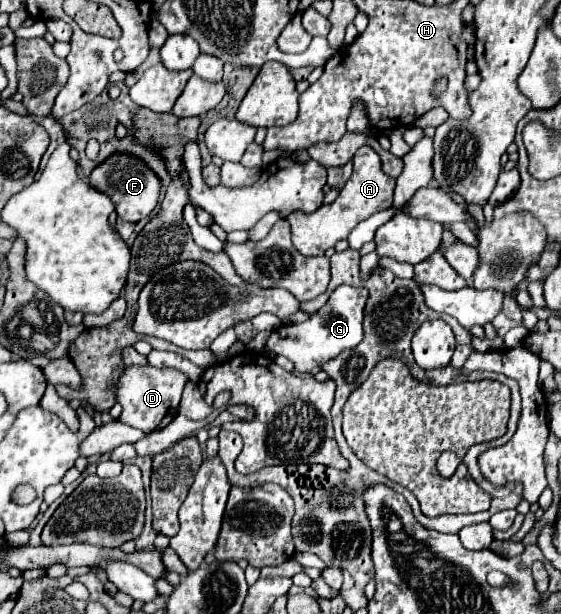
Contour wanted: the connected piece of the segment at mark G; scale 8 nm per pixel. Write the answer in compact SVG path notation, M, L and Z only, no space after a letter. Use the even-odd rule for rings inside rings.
M346 284L338 286L332 292L330 300L314 316L310 316L302 324L282 324L280 328L276 328L270 334L266 346L274 354L282 354L288 360L292 360L296 372L306 374L306 372L322 366L324 362L336 358L340 352L352 350L360 344L360 340L364 336L362 320L364 320L366 302L368 302L368 290L346 286Z

